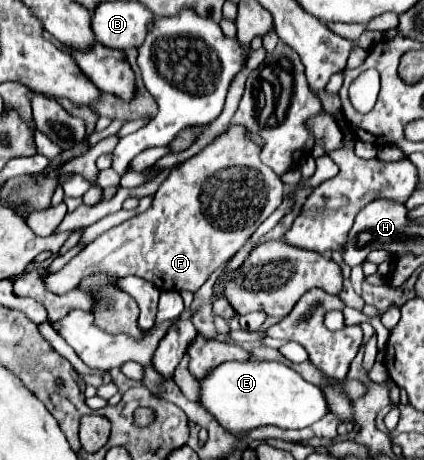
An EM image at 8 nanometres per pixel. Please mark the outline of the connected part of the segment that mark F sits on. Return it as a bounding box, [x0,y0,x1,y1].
[44,125,284,295]

